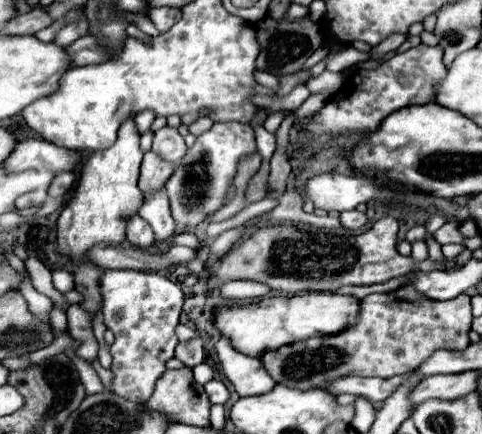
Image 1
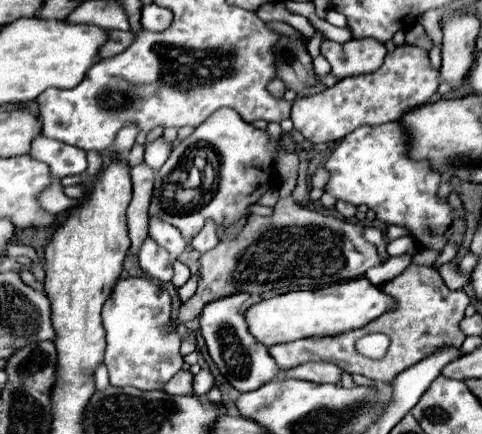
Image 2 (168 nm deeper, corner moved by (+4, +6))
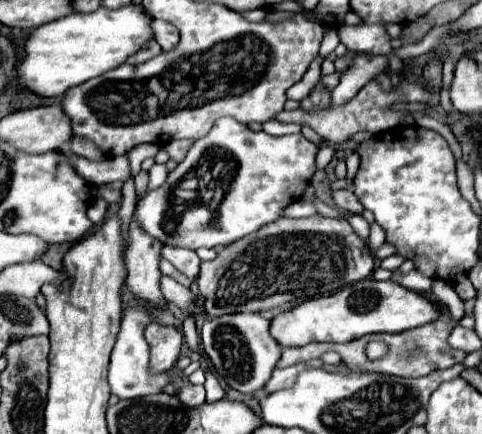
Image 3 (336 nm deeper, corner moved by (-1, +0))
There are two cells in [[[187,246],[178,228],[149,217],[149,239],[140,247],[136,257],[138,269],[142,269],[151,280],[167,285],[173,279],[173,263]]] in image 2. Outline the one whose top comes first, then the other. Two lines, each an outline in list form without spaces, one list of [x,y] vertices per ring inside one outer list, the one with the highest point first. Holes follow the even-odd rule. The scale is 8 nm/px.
[[[149,217],[149,238],[152,238],[159,248],[163,248],[174,259],[178,259],[187,246],[187,239],[182,237],[178,228],[151,217]]]
[[[152,238],[143,242],[139,256],[136,257],[138,269],[142,269],[147,277],[161,285],[172,282],[174,261],[174,257],[163,248],[159,248]]]

